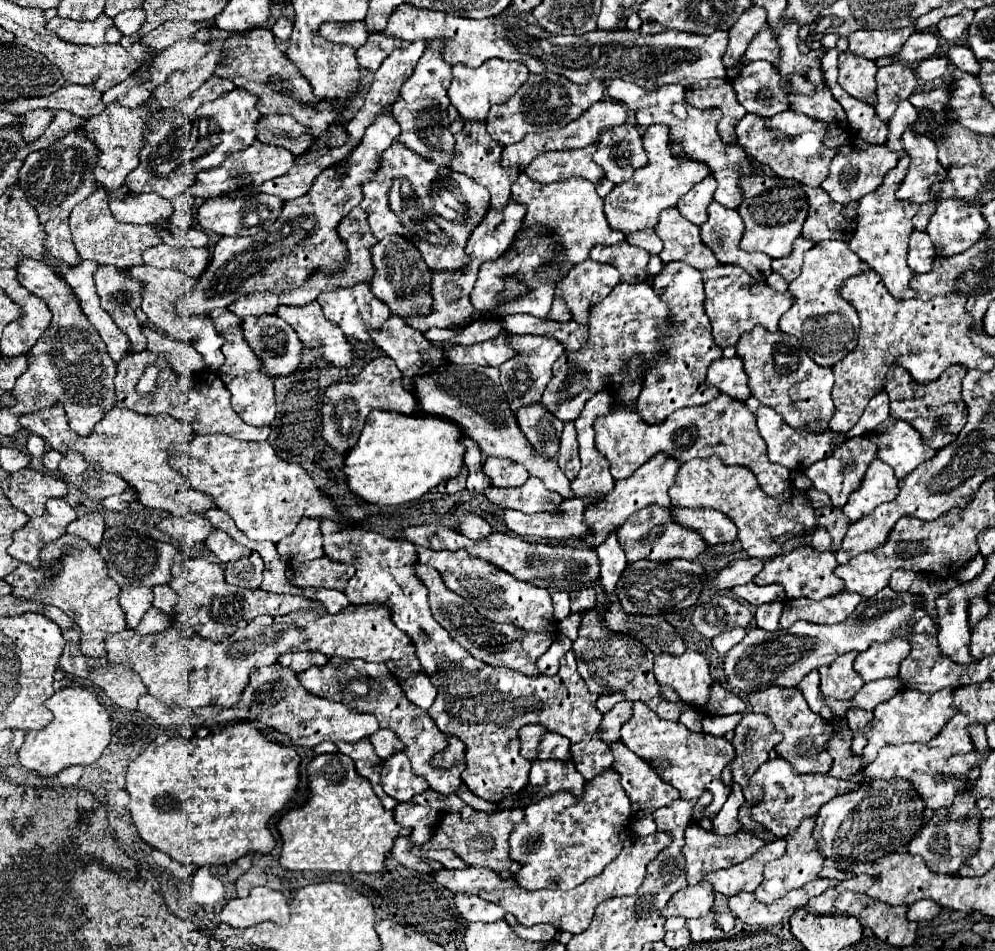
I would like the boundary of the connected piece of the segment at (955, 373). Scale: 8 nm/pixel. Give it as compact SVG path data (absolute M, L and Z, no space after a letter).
M892 363L892 367L886 373L886 387L884 387L884 391L890 397L890 415L912 423L916 431L922 435L924 443L932 445L936 451L946 447L956 439L968 417L968 407L960 395L964 375L966 375L964 365L950 365L948 371L944 371L938 379L918 383L900 363Z

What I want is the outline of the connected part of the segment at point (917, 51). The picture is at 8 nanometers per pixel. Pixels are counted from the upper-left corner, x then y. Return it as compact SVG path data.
M920 31L920 33L914 33L906 43L904 43L904 49L900 55L896 55L894 59L878 59L876 65L882 67L882 65L888 65L896 59L906 59L906 61L920 61L920 59L926 59L926 57L932 57L936 53L938 47L934 47L934 33L932 31Z

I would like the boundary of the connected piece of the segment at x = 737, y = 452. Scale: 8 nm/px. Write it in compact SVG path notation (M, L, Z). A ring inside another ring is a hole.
M614 389L610 395L612 395L612 407L608 415L598 417L594 421L594 433L596 433L596 449L608 459L610 473L614 479L626 479L636 471L636 467L644 465L654 453L664 451L682 463L694 457L718 455L728 465L746 465L754 471L754 475L760 481L760 487L768 495L778 495L780 491L784 491L784 487L792 485L790 471L782 465L772 463L766 457L764 441L756 431L756 417L746 407L744 401L732 399L722 393L712 403L698 407L684 407L672 413L660 425L646 425L632 405L620 403L620 391Z

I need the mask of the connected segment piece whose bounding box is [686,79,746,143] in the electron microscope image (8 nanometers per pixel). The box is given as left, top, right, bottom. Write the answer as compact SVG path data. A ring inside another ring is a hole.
M726 79L700 81L696 89L686 89L686 101L692 105L720 107L724 117L722 117L722 123L718 123L718 135L724 143L734 141L734 137L736 137L734 127L746 115L746 111L738 103L730 81L726 81Z

